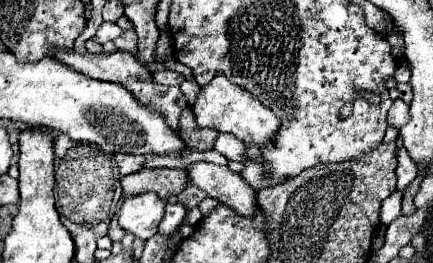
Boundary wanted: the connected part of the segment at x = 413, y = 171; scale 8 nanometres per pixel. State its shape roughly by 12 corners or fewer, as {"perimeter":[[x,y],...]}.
{"perimeter":[[397,137],[397,191],[405,193],[417,177],[417,167],[401,149]]}

